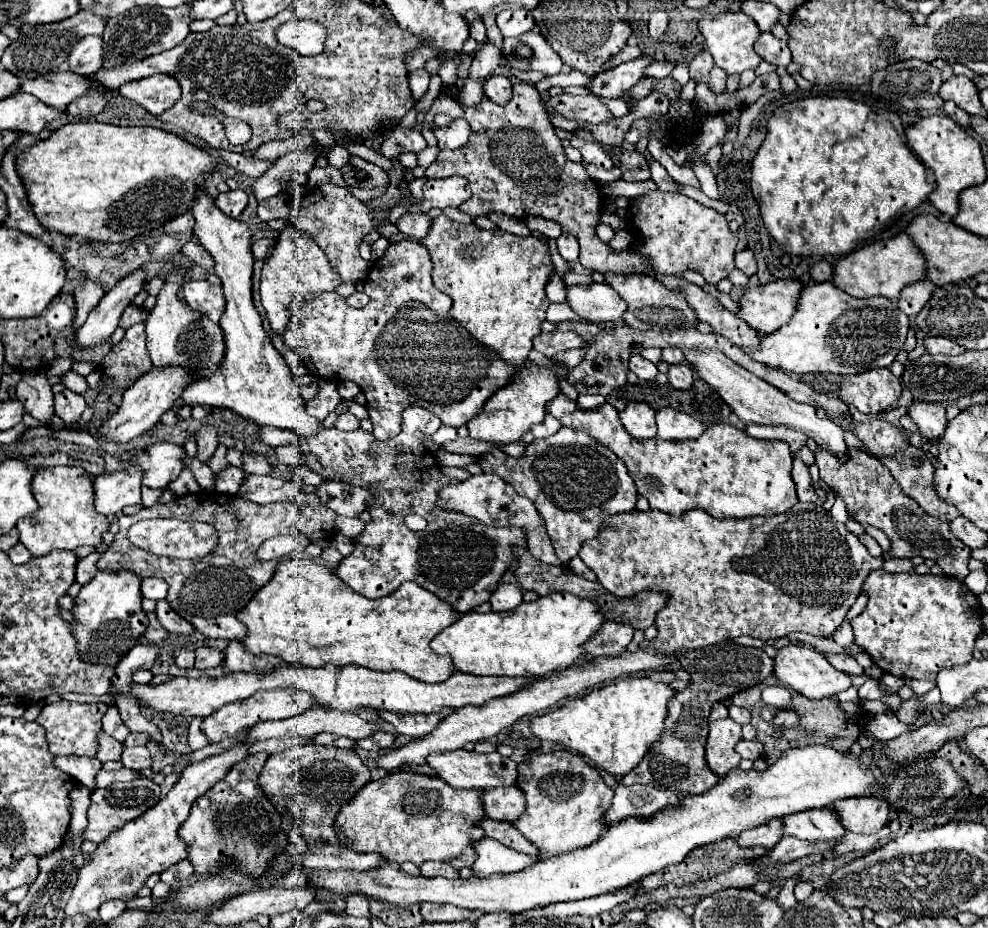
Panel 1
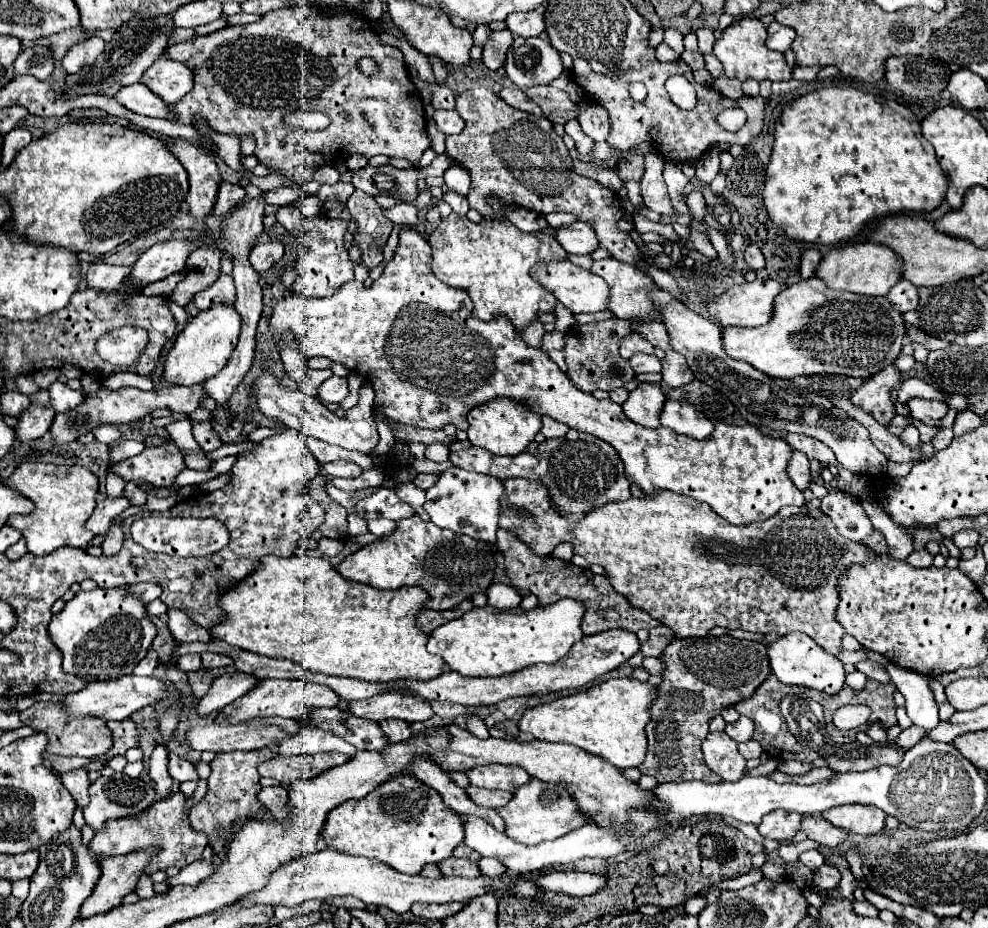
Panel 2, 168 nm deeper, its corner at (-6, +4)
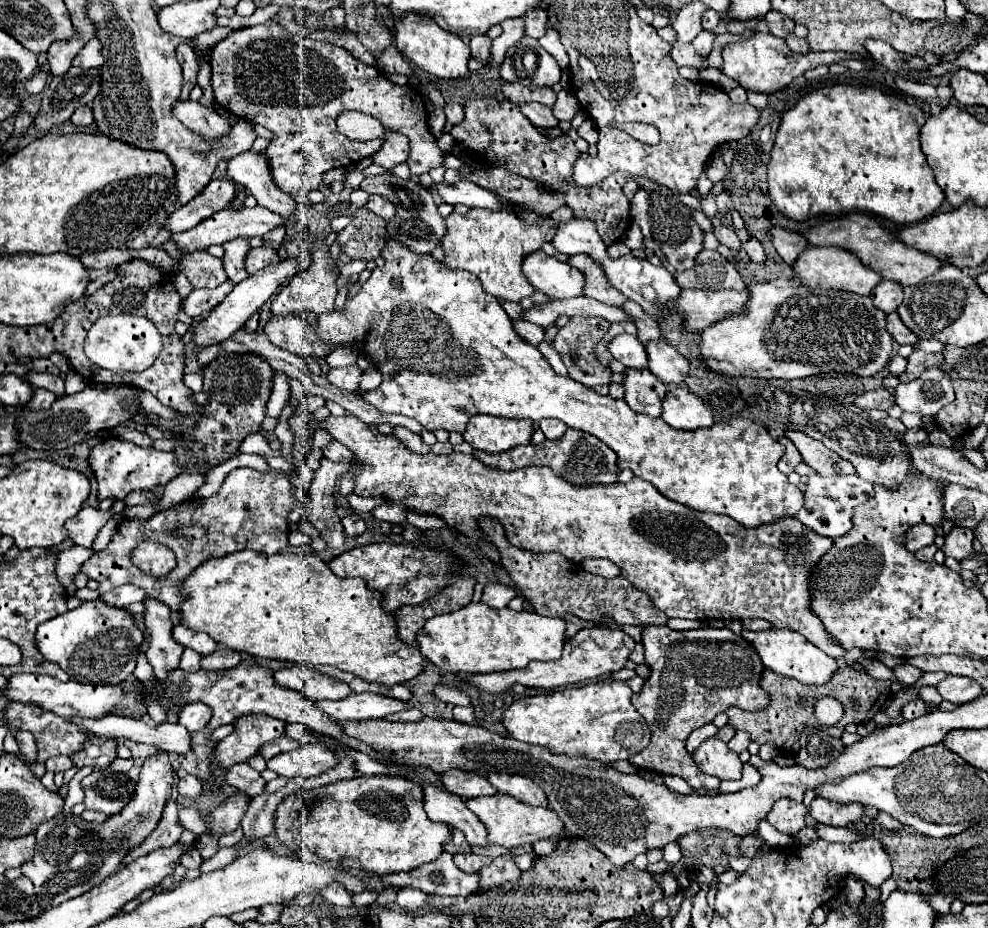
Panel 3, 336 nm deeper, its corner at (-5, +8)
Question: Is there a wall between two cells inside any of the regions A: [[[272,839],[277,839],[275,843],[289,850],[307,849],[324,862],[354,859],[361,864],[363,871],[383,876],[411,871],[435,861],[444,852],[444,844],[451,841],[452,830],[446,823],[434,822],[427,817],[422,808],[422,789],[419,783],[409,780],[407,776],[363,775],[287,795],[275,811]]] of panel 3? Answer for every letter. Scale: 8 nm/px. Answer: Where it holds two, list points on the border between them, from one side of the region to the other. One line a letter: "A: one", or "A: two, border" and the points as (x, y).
A: one

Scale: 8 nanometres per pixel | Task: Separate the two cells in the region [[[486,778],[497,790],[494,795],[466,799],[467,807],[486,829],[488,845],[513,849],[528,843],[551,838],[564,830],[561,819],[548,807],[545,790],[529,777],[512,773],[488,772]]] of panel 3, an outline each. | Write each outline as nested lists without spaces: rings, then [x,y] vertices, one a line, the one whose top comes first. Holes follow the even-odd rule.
[[[488,772],[486,778],[498,793],[515,797],[518,801],[533,807],[548,807],[545,790],[529,777],[512,773]]]
[[[498,792],[494,795],[466,799],[466,804],[474,816],[477,816],[477,820],[485,826],[488,845],[502,845],[507,849],[513,849],[526,843],[532,845],[536,841],[546,840],[564,830],[561,819],[550,807],[533,807],[515,797]]]

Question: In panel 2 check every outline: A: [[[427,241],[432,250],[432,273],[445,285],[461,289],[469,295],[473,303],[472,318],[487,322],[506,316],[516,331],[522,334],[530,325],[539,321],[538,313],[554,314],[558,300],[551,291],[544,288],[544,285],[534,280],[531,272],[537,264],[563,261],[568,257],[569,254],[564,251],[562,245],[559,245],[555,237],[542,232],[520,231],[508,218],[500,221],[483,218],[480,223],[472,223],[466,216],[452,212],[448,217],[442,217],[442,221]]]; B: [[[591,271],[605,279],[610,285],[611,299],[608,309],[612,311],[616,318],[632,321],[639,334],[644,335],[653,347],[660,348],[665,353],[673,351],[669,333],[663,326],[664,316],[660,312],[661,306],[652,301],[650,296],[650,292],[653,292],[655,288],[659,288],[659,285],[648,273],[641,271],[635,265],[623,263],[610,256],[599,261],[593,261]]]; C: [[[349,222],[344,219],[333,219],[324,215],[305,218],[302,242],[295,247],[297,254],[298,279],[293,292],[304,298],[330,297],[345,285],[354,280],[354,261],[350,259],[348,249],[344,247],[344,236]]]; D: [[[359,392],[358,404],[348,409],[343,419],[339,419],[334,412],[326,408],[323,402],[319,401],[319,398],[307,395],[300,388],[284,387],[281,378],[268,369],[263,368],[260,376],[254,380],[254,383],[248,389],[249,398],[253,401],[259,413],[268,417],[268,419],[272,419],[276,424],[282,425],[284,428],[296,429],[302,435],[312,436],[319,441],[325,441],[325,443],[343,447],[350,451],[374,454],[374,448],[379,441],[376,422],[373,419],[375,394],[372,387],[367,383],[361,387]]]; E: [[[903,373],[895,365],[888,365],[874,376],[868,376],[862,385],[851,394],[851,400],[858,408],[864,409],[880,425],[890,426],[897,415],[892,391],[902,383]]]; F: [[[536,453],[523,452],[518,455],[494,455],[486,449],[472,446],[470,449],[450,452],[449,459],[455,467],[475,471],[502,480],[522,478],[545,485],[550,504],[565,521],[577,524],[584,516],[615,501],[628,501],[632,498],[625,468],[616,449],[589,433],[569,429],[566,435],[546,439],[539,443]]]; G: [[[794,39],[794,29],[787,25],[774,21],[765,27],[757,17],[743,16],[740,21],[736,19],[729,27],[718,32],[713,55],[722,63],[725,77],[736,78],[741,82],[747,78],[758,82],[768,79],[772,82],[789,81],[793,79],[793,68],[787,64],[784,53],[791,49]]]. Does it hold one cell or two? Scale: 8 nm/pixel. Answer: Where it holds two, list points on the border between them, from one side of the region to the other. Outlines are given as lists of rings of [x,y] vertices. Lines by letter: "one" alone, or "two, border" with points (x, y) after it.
A: one
B: two, border (634, 323), (636, 321), (656, 321), (662, 324)
C: one
D: one
E: one
F: one
G: two, border (767, 27), (764, 41), (765, 46), (772, 50), (778, 50), (783, 54)

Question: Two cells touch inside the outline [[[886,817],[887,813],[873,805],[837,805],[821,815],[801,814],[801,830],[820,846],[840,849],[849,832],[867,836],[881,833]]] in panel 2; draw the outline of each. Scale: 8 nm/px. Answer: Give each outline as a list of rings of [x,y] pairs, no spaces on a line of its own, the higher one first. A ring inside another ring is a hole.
[[[837,805],[821,814],[831,825],[859,835],[875,835],[884,830],[887,813],[873,805]]]
[[[801,814],[801,830],[808,835],[807,837],[826,848],[840,849],[849,836],[846,830],[831,825],[825,817],[815,814]]]

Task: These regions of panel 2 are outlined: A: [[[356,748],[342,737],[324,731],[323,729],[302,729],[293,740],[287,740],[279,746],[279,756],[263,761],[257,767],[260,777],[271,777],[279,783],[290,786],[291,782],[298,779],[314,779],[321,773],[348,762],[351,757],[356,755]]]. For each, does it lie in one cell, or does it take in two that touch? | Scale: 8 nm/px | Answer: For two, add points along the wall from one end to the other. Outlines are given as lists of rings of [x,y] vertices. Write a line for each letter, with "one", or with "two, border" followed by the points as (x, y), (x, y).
A: two, border (279, 755), (313, 754), (315, 752), (338, 750), (350, 757)

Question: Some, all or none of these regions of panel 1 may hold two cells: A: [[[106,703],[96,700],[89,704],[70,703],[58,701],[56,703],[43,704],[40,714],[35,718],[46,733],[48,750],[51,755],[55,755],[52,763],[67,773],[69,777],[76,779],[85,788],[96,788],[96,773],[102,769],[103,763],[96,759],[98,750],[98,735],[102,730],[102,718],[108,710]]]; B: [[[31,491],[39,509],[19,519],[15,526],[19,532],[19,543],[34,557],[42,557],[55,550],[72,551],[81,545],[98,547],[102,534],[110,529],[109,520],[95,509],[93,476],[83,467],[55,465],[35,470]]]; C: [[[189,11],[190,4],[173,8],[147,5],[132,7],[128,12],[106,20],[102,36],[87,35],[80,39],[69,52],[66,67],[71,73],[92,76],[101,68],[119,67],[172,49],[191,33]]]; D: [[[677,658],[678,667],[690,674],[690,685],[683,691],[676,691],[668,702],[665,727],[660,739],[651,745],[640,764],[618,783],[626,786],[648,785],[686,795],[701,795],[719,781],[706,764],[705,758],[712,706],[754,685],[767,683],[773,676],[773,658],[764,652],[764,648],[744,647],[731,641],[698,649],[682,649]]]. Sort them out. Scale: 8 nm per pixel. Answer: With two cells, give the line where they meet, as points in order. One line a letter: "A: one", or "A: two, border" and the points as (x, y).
A: two, border (95, 756), (75, 754), (55, 757)
B: one
C: two, border (101, 36), (103, 48), (102, 67)
D: one

